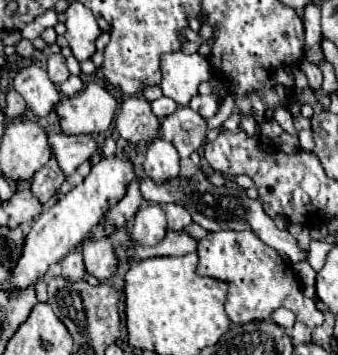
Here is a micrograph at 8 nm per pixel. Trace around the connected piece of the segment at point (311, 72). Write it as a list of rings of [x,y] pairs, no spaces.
[[[303,58],[301,64],[299,64],[299,68],[305,72],[305,76],[307,76],[307,80],[309,80],[309,86],[311,86],[313,90],[319,90],[319,88],[321,88],[321,70],[319,70],[319,66],[313,64],[311,60]]]

